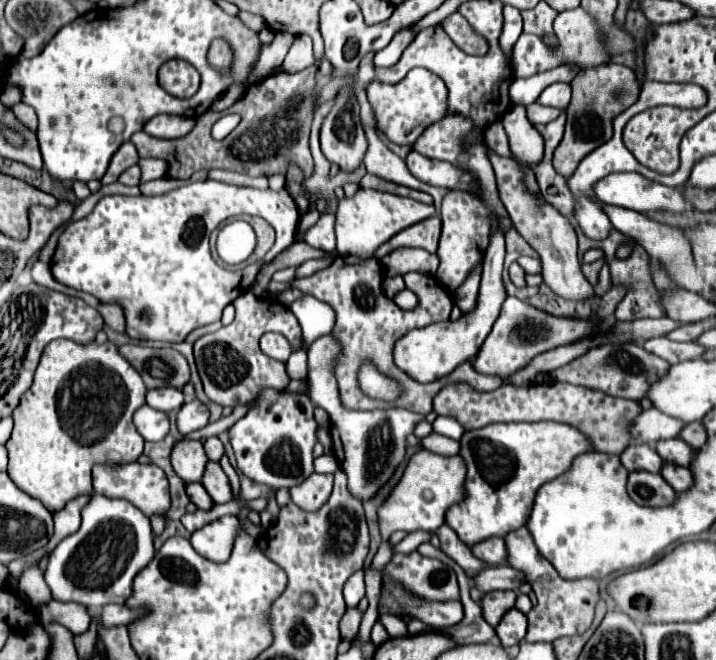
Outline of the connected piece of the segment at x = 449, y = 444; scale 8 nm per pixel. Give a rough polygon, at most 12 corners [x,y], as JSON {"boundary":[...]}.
{"boundary":[[437,435],[421,439],[421,445],[439,455],[457,455],[459,441]]}

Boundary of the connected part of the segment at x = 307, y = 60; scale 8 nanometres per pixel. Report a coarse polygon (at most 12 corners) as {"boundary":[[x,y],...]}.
{"boundary":[[295,35],[283,61],[287,73],[313,65],[311,37]]}

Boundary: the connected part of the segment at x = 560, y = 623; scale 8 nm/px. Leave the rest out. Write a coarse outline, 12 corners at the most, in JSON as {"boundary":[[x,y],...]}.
{"boundary":[[527,525],[505,535],[507,565],[537,605],[527,643],[581,635],[599,601],[595,579],[565,581],[537,553]]}

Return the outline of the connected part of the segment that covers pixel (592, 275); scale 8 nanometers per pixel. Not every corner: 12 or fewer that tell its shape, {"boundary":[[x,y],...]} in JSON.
{"boundary":[[605,257],[583,265],[585,277],[595,285],[599,269],[605,265]]}

